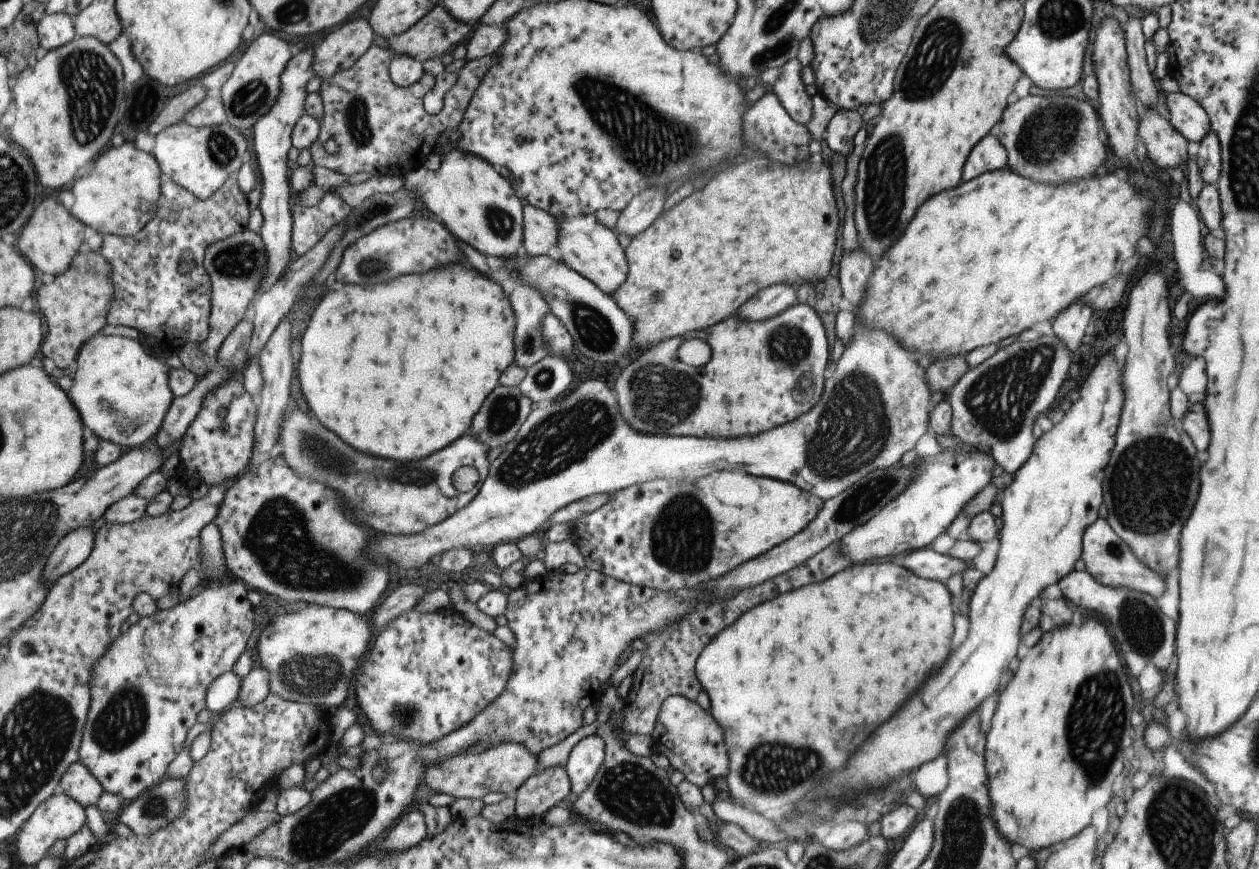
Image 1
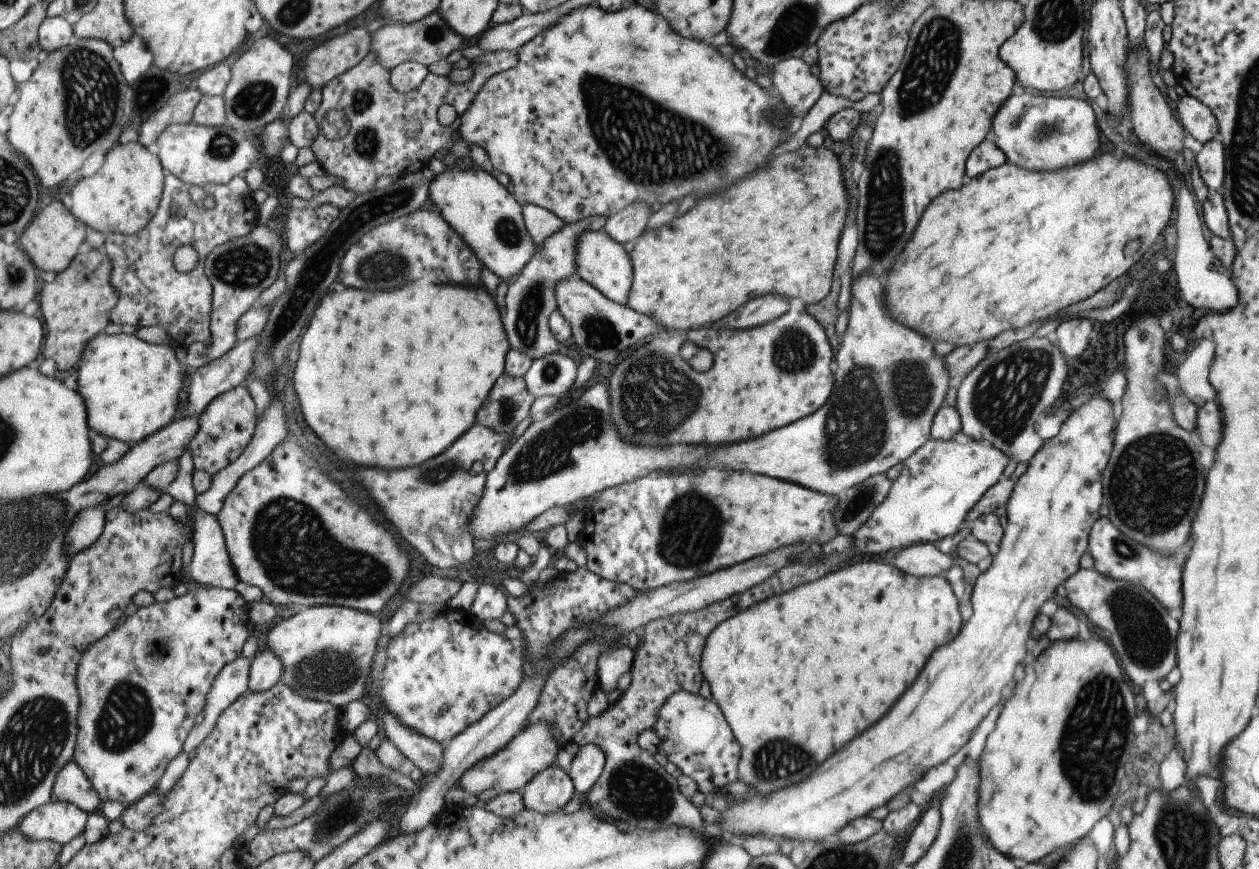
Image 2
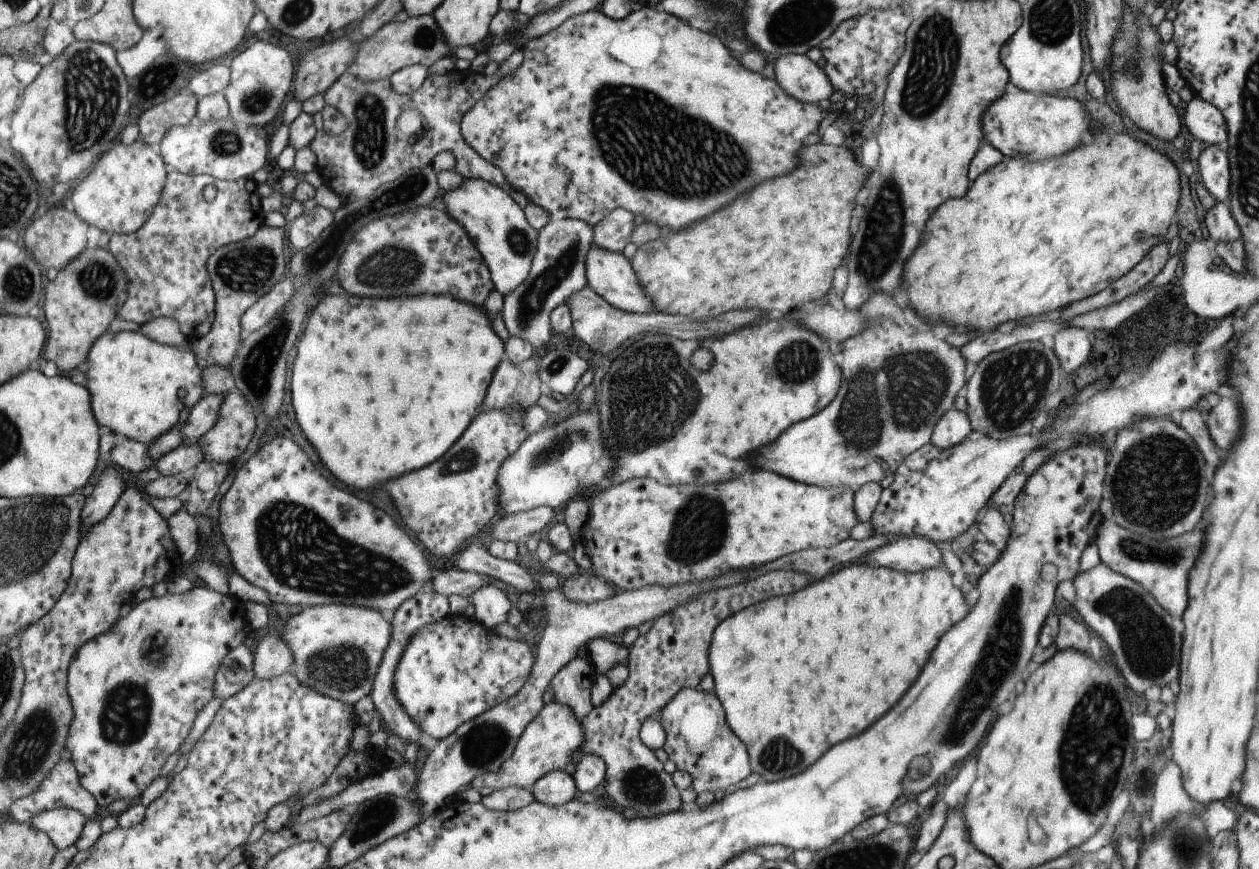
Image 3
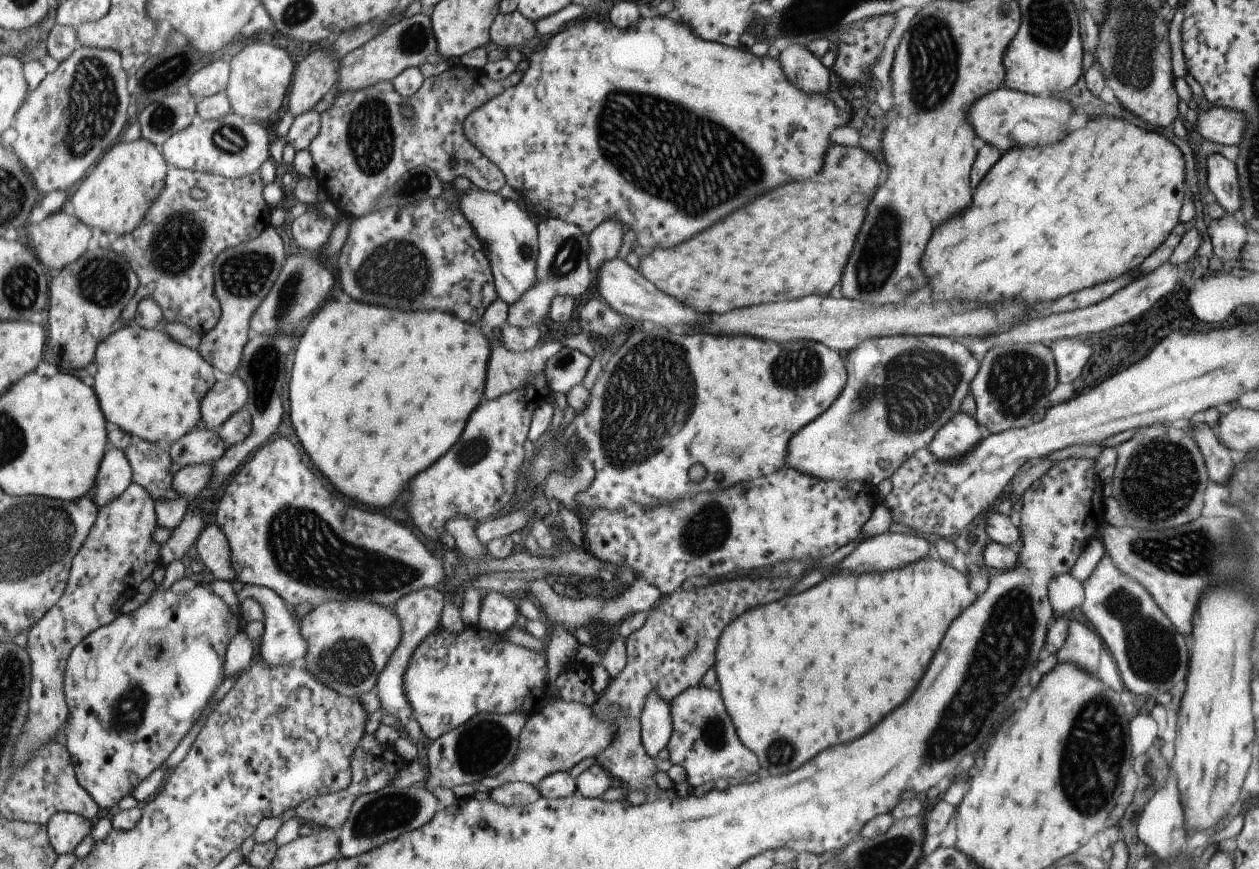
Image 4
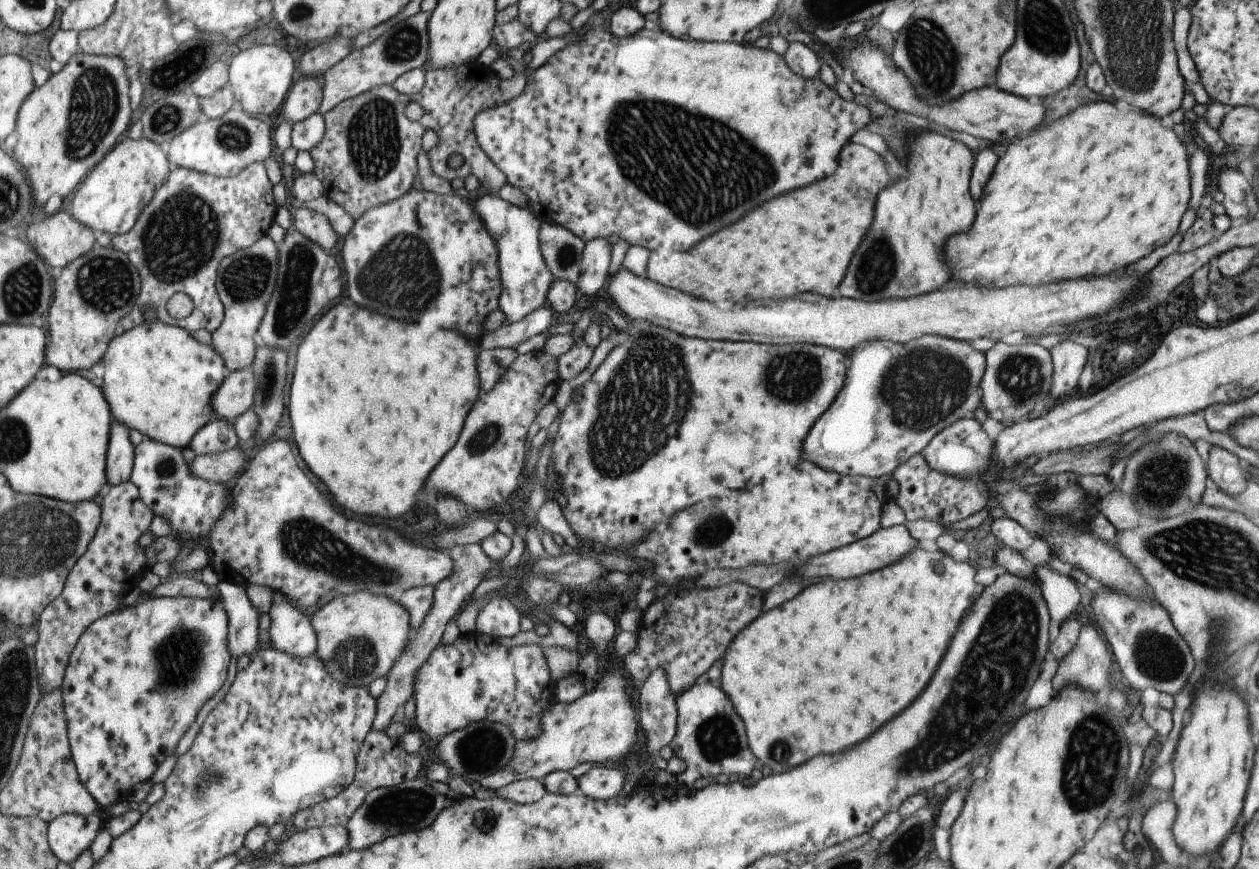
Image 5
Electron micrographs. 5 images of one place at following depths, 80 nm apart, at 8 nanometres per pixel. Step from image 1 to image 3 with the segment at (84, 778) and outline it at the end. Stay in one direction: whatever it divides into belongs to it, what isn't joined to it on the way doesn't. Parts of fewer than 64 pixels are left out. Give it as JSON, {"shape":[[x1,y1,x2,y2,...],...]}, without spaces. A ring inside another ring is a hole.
{"shape":[[67,755,61,764,55,766,51,774,42,782,42,786,35,793,16,800,10,806,9,816,19,823,29,823,37,817,39,813,45,813,46,810,67,807,78,810,84,815,89,816,89,818,95,818,100,805,98,799,95,798,94,794,91,794,90,790,87,790,86,787,83,786,82,776,78,771,78,767,76,767,73,760,68,757]]}

